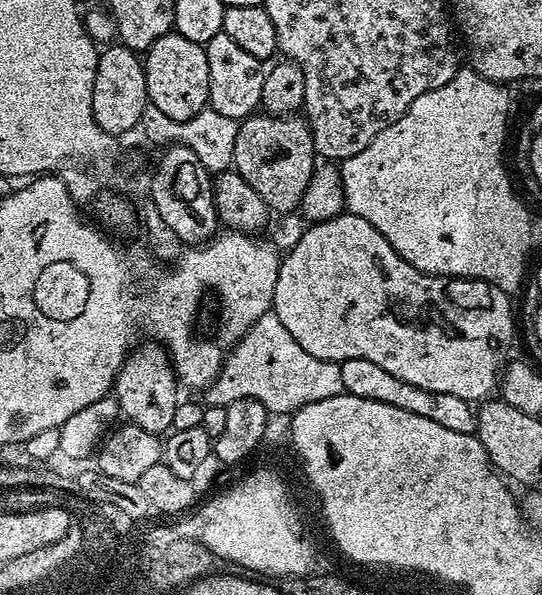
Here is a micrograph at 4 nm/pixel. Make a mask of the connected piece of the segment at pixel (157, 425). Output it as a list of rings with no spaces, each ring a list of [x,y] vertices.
[[[141,343],[128,353],[127,360],[116,376],[114,395],[120,404],[121,413],[131,423],[142,426],[142,430],[164,434],[171,429],[174,410],[178,406],[176,400],[178,381],[176,371],[172,369],[170,363],[169,353],[159,343],[148,343],[152,344]]]

